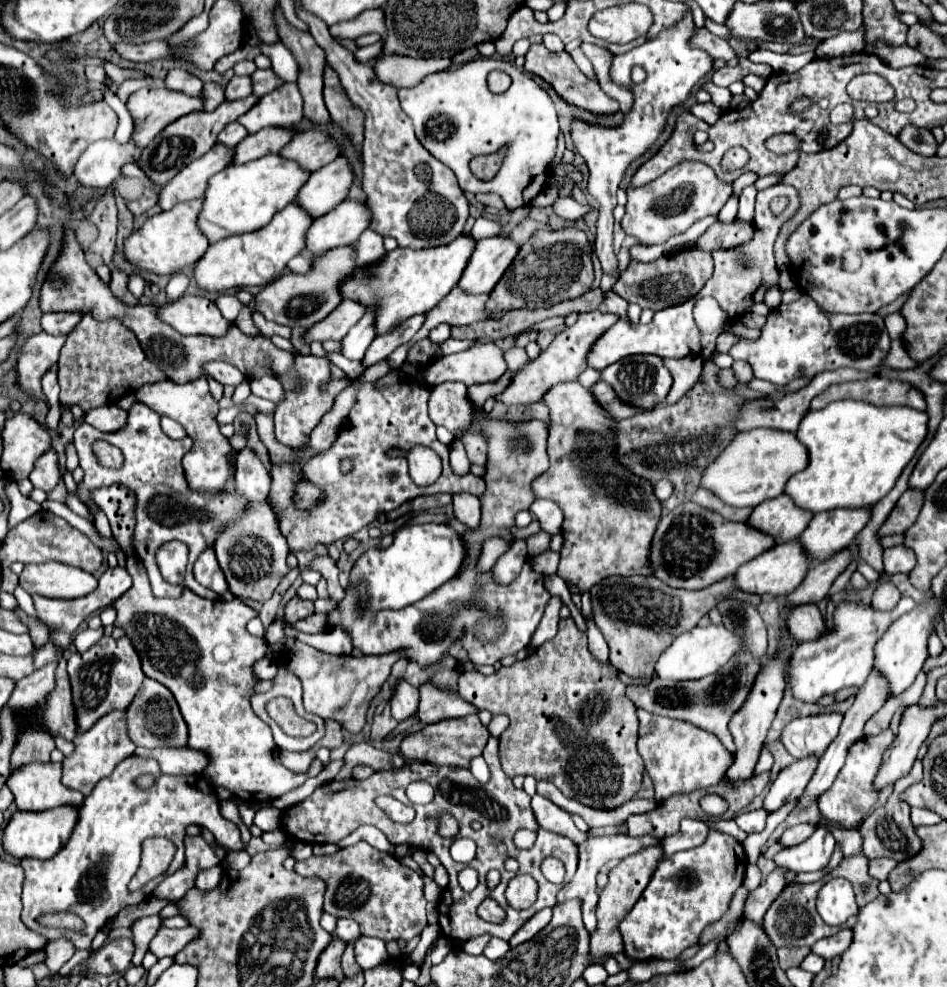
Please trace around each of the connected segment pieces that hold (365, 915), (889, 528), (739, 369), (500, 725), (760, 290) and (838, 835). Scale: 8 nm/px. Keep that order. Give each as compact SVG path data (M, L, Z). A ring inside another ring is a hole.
M365 841L345 847L335 855L309 857L307 861L297 863L295 871L304 877L314 876L326 879L324 911L333 916L337 913L338 918L348 913L359 913L359 925L363 929L371 929L371 937L383 935L383 937L379 937L383 941L393 941L393 939L409 941L409 939L421 935L421 931L427 925L427 919L425 919L427 901L421 891L423 881L421 881L419 873L405 867L397 859L393 859L393 855L377 851L375 847L371 847ZM348 877L359 877L355 887L347 887L345 883L341 883ZM343 903L349 903L349 907L345 909Z
M907 489L897 505L893 507L893 511L889 513L887 521L881 525L879 529L879 537L885 537L885 535L893 535L893 533L903 533L907 527L911 527L917 519L915 515L915 505L917 505L917 515L921 511L921 505L923 505L923 491L915 491L915 489Z
M737 361L737 367L733 367L735 371L735 377L739 383L749 383L753 379L753 373L751 373L751 367L745 363L745 361Z
M495 715L493 719L491 719L491 723L487 725L487 729L489 729L489 733L493 735L493 737L499 737L505 729L509 727L509 717L507 715Z
M775 185L775 187L759 191L757 193L757 205L755 205L755 237L753 237L753 241L739 247L739 249L713 251L713 259L715 259L713 277L709 279L709 283L705 284L695 298L715 297L719 301L719 305L725 311L729 311L731 317L737 317L739 311L743 311L751 303L763 301L765 289L771 283L777 283L777 265L775 265L775 257L773 257L773 243L777 239L779 227L785 223L785 219L791 219L791 215L795 213L797 207L799 207L799 197L797 197L795 189L791 189L789 185ZM775 197L787 197L789 199L787 209L781 215L773 215L773 211L771 211L771 201Z
M817 823L815 826L816 828L825 828L833 834L836 843L843 849L843 855L845 855L845 857L849 857L849 855L857 855L857 853L863 851L859 831L851 831L851 833L847 833L845 829L835 829L821 823Z

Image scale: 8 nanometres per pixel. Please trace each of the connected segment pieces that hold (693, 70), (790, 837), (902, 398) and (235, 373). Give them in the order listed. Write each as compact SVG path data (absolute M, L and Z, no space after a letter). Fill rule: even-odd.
M691 11L679 25L665 29L655 39L647 41L641 47L635 47L623 55L615 55L611 63L611 79L627 87L633 93L633 107L627 111L621 125L605 127L599 123L589 123L581 119L571 121L571 139L577 149L577 153L585 159L589 167L589 179L587 189L599 203L599 221L597 221L597 237L595 237L595 249L597 259L601 261L603 271L613 273L617 259L613 253L613 209L617 205L615 193L619 187L619 181L631 161L635 161L639 155L643 155L659 137L661 129L665 127L665 119L671 107L683 103L687 95L693 91L693 87L701 81L701 77L711 69L713 59L699 49L689 47L689 39L693 35L693 17ZM641 65L647 71L647 79L641 85L635 85L631 81L631 67Z
M793 825L793 827L789 827L789 829L781 835L779 845L783 845L783 847L799 845L801 841L809 839L813 831L815 831L815 827L813 827L813 825Z
M869 377L865 381L831 385L811 401L809 411L819 411L827 407L829 403L841 401L841 399L867 401L877 407L899 405L899 407L911 407L917 411L925 411L925 399L915 387L911 387L909 383L891 381L887 377Z
M207 363L205 365L205 369L207 369L207 375L211 375L213 379L217 379L221 385L233 385L233 387L237 387L237 385L241 385L243 381L247 381L247 377L239 371L239 369L235 369L233 365L229 365L229 363Z

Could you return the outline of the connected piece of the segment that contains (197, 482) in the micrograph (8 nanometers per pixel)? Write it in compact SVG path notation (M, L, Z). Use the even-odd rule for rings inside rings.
M201 377L185 385L179 385L171 379L157 381L157 383L145 383L143 387L135 389L135 397L139 403L147 405L155 413L167 415L169 419L177 421L187 431L187 437L193 439L193 447L183 457L183 471L185 471L187 485L197 493L211 493L211 495L221 493L227 481L235 473L239 451L233 449L229 439L225 439L219 433L219 425L215 419L219 413L219 403L211 397L207 379Z

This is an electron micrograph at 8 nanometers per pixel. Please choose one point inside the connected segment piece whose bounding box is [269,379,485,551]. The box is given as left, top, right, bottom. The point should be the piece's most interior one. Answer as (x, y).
(396, 416)

